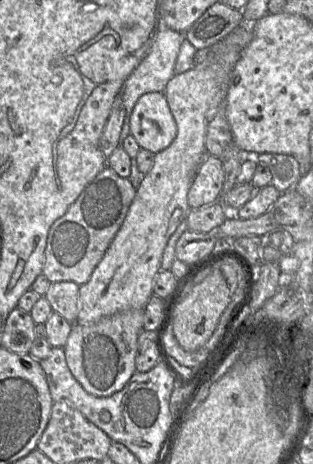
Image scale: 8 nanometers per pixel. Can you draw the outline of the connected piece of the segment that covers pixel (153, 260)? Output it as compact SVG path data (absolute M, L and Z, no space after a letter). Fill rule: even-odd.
M243 20L235 29L232 33L230 33L227 37L225 37L223 40L219 41L218 43L214 44L213 46L209 47L210 52L208 55L208 59L205 62L202 62L201 64L195 64L192 69L189 69L186 72L183 72L181 74L175 74L171 80L167 83L167 86L165 88L164 94L166 96L166 99L168 101L169 107L171 109L171 112L175 118L176 124L177 124L177 135L174 141L171 143L169 147L164 149L163 151L160 151L159 153L155 153L155 158L154 158L154 164L150 171L144 175L144 179L142 180L141 184L139 187L136 189L136 194L134 197L133 202L131 203L129 210L127 212L127 215L118 230L117 234L115 235L113 241L109 245L109 248L107 249L104 257L102 260L99 262L99 264L96 266L94 269L91 277L89 280L84 283L83 285L80 285L79 288L79 312L78 312L78 317L76 320L76 323L71 323L71 324L93 324L100 319L104 317L108 317L111 315L114 315L119 312L125 312L131 309L144 309L146 306L147 302L149 301L150 297L154 294L153 293L153 286L154 286L154 280L157 275L157 273L161 270L160 265L161 265L161 260L162 260L162 255L164 252L164 249L167 245L167 242L171 235L175 232L179 224L183 220L187 220L188 213L190 212L191 208L188 205L188 191L190 189L190 186L192 184L193 178L199 168L199 165L203 161L203 159L206 156L212 156L208 155L206 152L206 131L207 131L207 126L208 123L214 118L216 113L218 112L219 108L221 105L223 105L226 96L227 96L227 91L229 87L229 80L231 77L231 73L235 67L235 64L241 57L242 51L246 48L246 46L251 42L251 40L254 37L254 29L256 26L255 20L252 21L247 21Z

